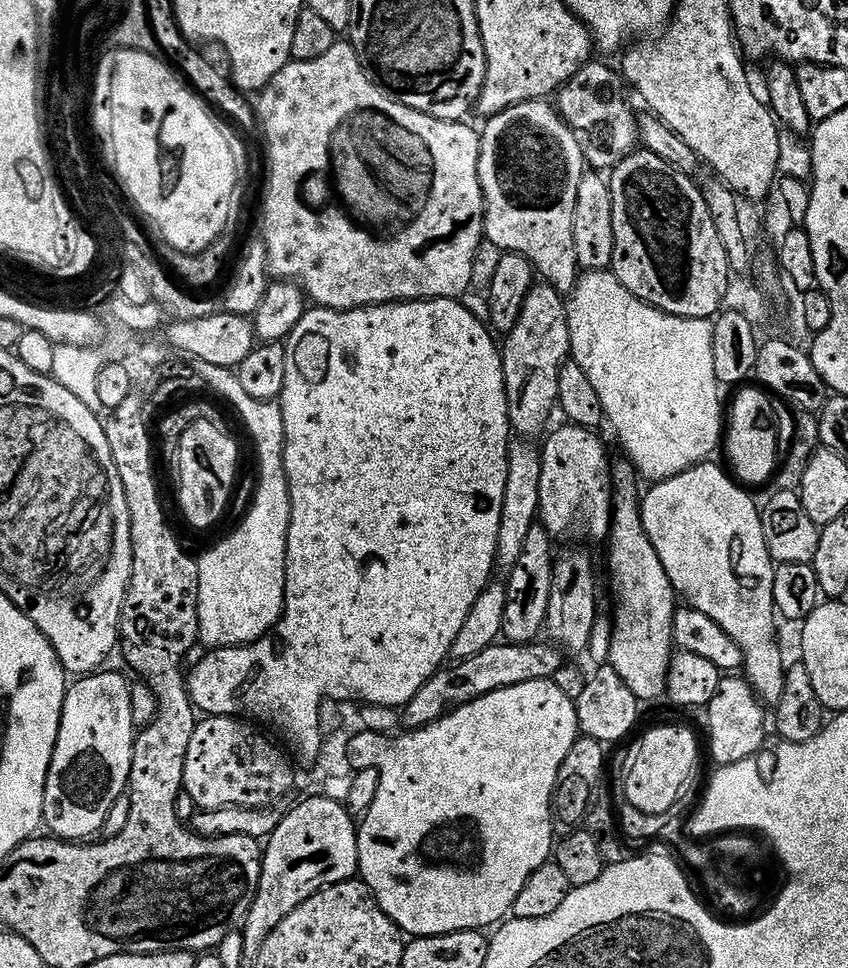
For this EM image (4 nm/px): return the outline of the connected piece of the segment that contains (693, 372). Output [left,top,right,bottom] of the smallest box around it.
[579,270,726,482]

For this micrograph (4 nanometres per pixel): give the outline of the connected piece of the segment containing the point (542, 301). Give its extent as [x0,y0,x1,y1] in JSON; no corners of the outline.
[502,286,570,438]

